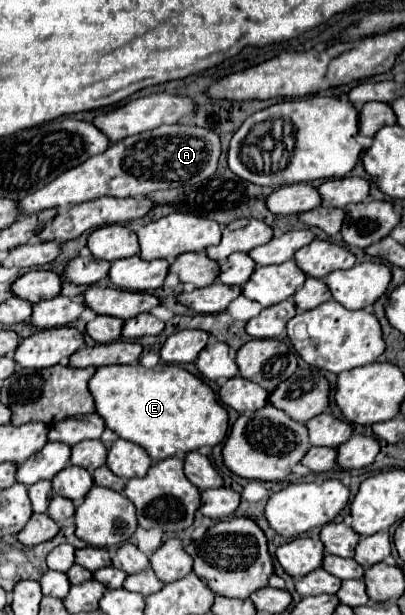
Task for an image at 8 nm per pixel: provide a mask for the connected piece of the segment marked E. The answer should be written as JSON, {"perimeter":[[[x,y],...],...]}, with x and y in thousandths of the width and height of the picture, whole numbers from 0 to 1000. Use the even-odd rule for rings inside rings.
{"perimeter":[[[393,590],[378,600],[348,593],[244,597],[220,620],[235,649],[235,672],[254,678],[259,694],[299,714],[338,720],[378,750],[412,743],[452,745],[501,724],[531,727],[560,707],[565,675],[531,649],[531,639],[491,613],[437,593]]]}

